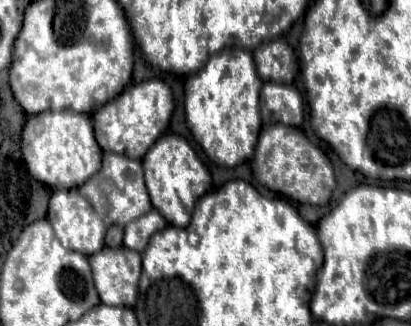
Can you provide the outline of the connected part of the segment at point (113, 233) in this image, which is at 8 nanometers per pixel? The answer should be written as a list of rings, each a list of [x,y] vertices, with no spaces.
[[[112,225],[112,227],[108,229],[108,233],[106,233],[106,245],[108,245],[108,247],[120,247],[120,245],[122,245],[122,235],[124,235],[122,227]]]

